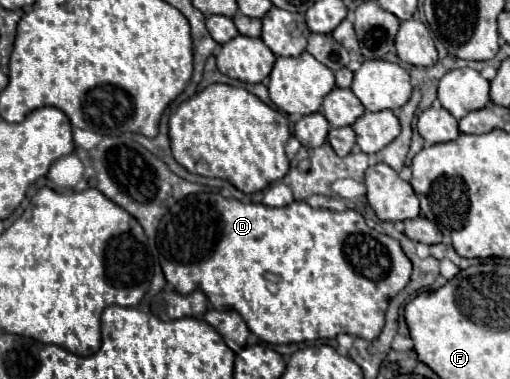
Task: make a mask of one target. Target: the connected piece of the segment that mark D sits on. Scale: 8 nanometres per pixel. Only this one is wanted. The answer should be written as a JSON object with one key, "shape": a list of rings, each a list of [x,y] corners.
{"shape":[[[334,191],[328,196],[313,195],[307,203],[294,201],[276,209],[260,203],[240,203],[220,193],[190,195],[176,203],[158,227],[160,265],[166,281],[182,295],[204,291],[212,309],[236,309],[248,329],[269,345],[334,339],[340,333],[374,341],[382,331],[390,299],[410,281],[412,263],[396,239],[370,229],[358,213],[364,212],[364,206],[369,207],[366,193],[354,199],[336,200],[337,196]]]}

